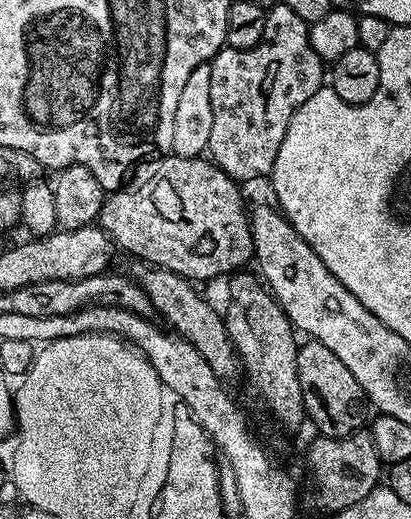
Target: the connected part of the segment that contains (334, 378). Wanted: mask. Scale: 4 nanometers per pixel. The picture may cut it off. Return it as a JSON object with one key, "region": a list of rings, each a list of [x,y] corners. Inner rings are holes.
{"region":[[[308,339],[299,344],[297,354],[297,374],[303,391],[303,411],[308,421],[312,420],[324,436],[349,436],[360,431],[359,428],[368,423],[367,408],[369,401],[365,390],[361,390],[361,382],[349,374],[349,370],[329,350],[329,346],[321,346],[321,342]]]}

